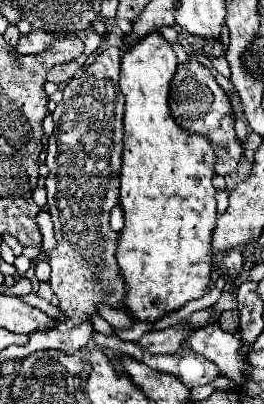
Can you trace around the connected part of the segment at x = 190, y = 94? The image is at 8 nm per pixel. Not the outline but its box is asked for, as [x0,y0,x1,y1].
[169,59,243,177]

